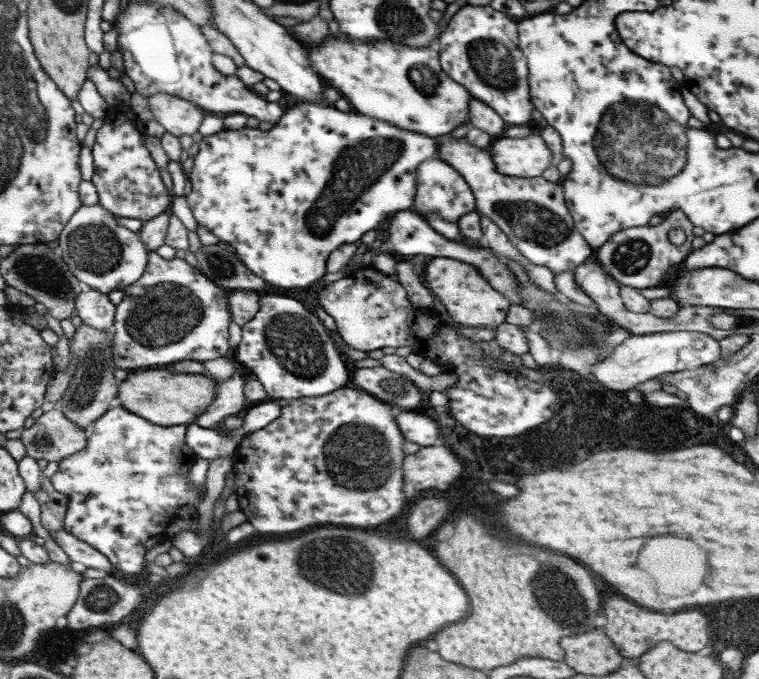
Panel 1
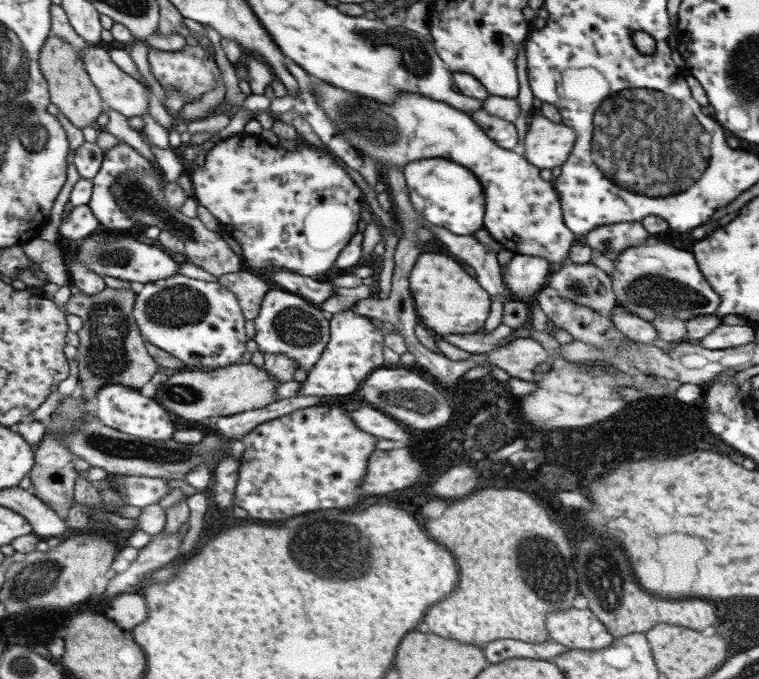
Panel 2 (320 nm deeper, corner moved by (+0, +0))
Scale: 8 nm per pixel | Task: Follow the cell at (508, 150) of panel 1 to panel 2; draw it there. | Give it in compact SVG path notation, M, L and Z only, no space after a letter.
M538 113L529 118L521 155L539 170L560 167L567 160L575 139L575 131L566 124L551 122Z

